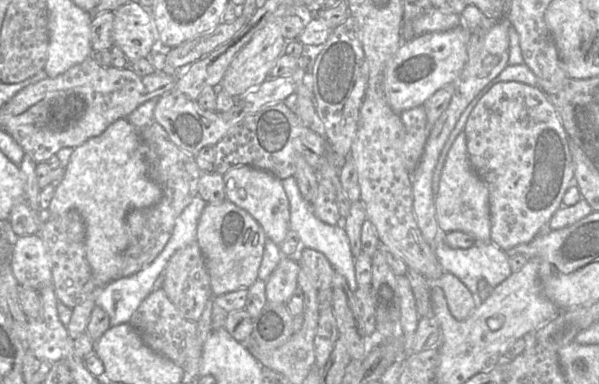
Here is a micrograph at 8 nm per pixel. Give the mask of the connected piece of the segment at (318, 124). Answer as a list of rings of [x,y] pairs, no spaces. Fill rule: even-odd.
[[[306,72],[301,85],[296,92],[285,101],[289,108],[301,119],[303,124],[326,138],[326,130],[323,121],[319,117],[315,107],[313,93],[313,75]]]

